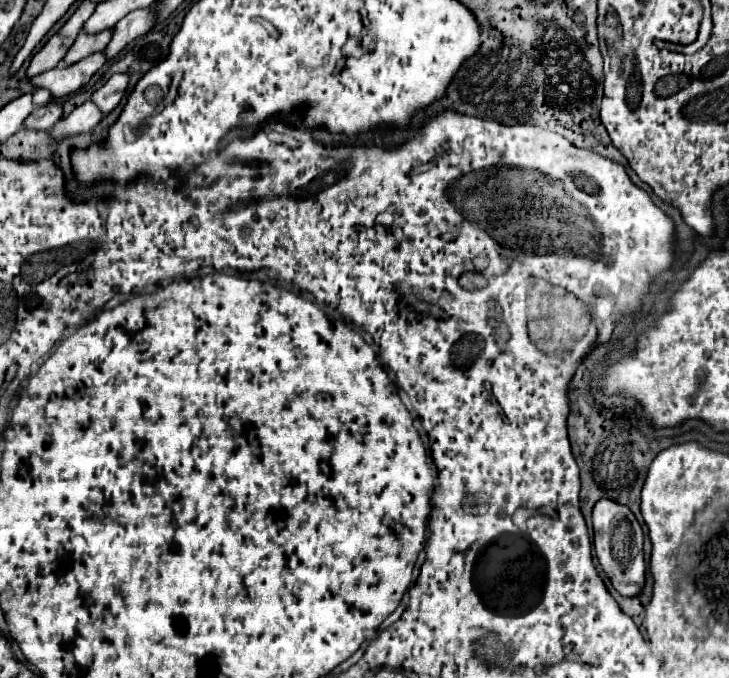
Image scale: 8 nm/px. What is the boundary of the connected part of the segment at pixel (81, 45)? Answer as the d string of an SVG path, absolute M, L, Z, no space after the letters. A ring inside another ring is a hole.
M106 28L98 34L80 34L72 46L72 50L68 50L66 58L64 58L64 64L76 64L80 62L82 58L86 58L88 54L94 54L96 50L104 50L108 46L108 42L112 40L112 34L114 34L114 28Z

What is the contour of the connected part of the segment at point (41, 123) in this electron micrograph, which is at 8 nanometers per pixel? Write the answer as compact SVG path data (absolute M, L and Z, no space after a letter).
M50 102L42 108L36 108L28 120L24 122L26 128L32 128L32 130L50 130L58 120L62 118L62 104L56 104L56 102Z

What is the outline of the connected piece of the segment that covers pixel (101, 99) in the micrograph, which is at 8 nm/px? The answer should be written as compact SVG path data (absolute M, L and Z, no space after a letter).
M114 74L98 92L92 94L92 102L96 102L96 106L100 106L100 110L104 110L104 114L112 112L122 96L126 94L126 88L128 88L128 80L130 76L128 74Z

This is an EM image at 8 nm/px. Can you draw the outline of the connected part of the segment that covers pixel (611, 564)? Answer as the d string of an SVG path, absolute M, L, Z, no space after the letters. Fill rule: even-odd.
M602 498L592 512L594 522L594 550L604 574L610 578L614 590L624 598L636 598L646 584L646 566L642 552L642 528L636 516L622 504Z

